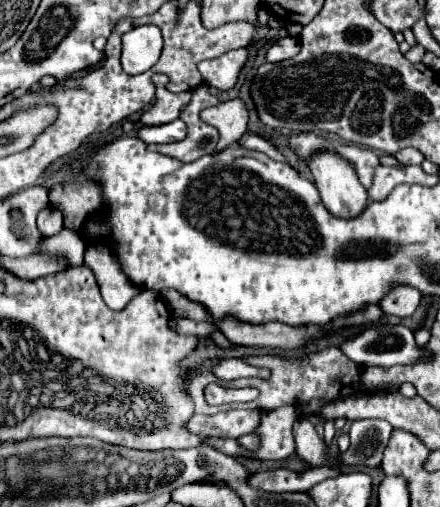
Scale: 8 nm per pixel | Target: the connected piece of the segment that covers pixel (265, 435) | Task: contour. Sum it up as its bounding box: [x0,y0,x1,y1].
[252,406,298,461]

